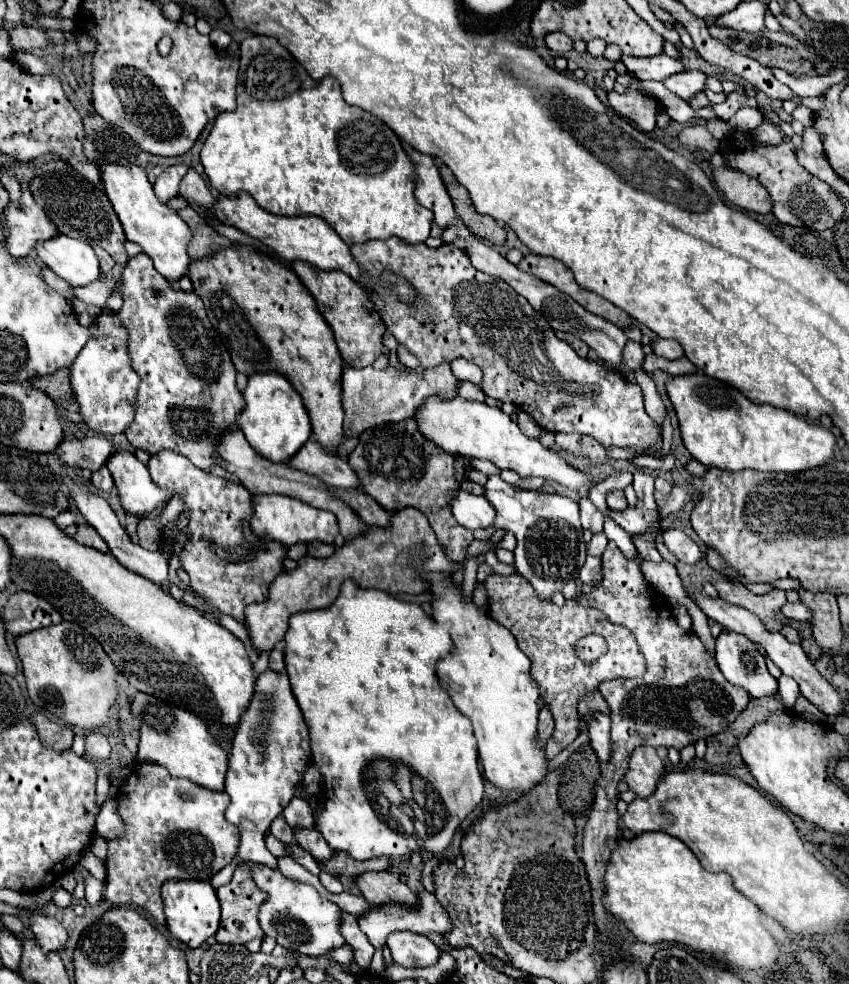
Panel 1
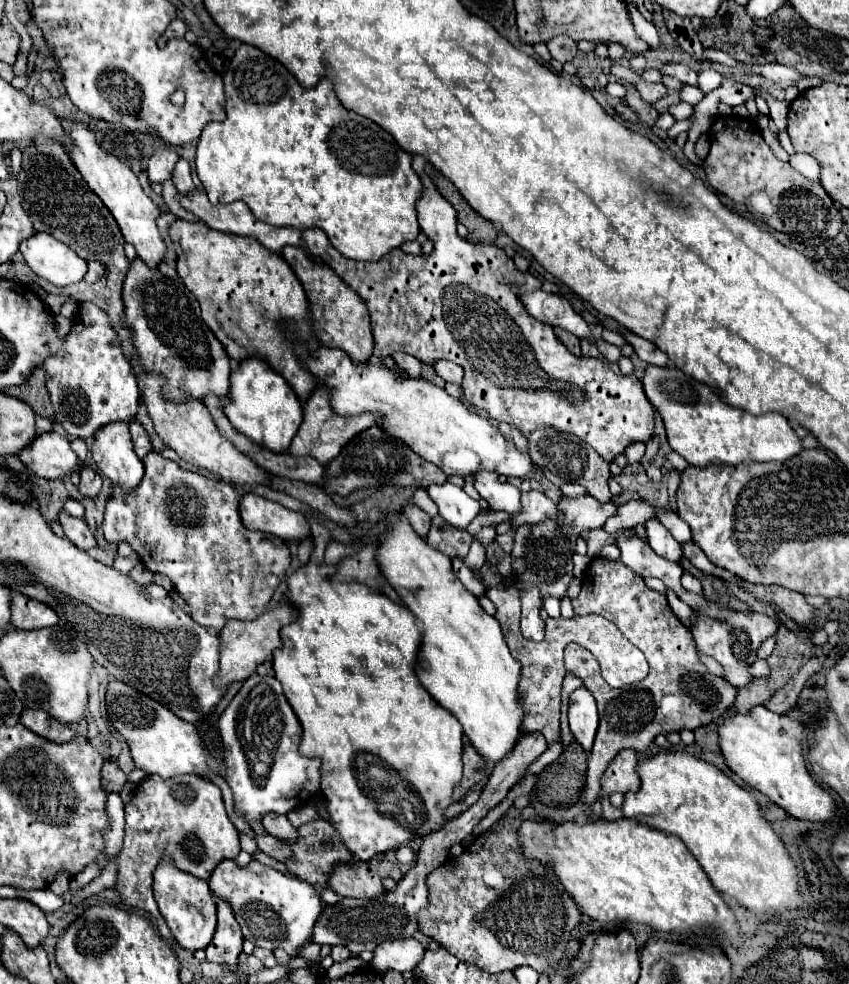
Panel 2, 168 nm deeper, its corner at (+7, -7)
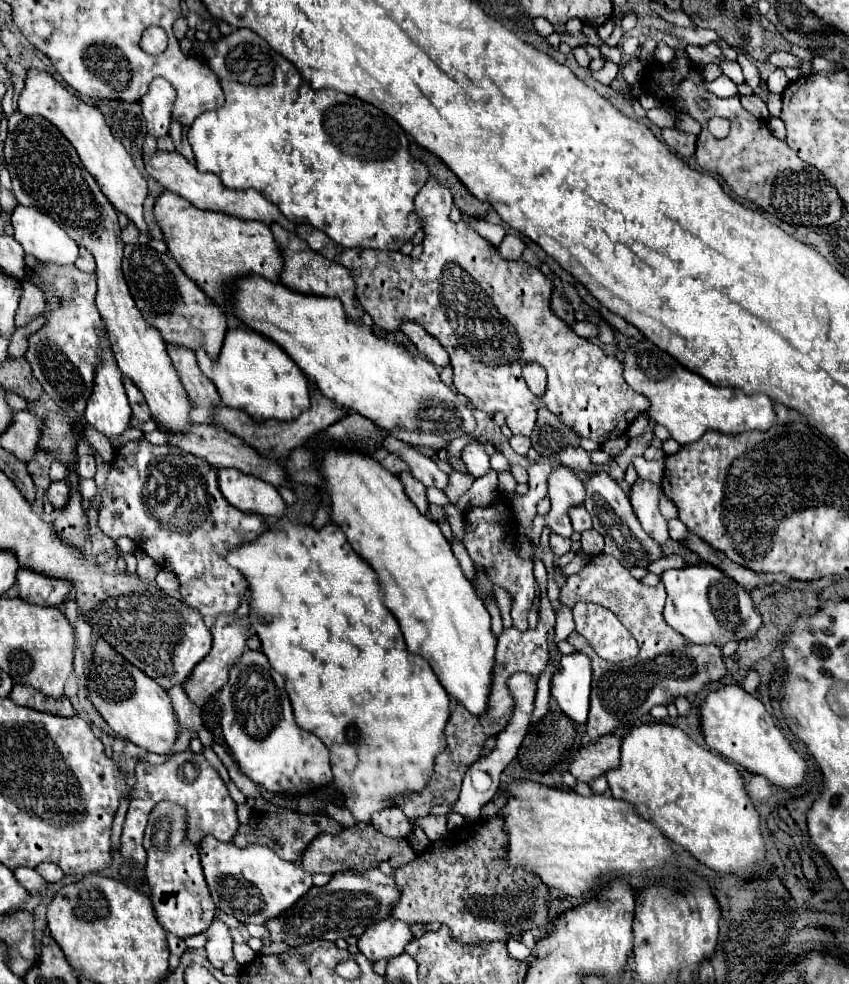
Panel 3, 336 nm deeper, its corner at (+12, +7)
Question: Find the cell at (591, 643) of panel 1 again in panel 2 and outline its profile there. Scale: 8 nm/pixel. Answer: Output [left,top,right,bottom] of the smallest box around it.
[565,559,737,815]

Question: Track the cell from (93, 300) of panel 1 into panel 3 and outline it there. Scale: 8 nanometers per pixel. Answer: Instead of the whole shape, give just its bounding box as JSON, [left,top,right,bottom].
[14,281,44,329]

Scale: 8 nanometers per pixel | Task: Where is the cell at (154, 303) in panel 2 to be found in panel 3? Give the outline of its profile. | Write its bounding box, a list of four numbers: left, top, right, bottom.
[122,245,228,359]

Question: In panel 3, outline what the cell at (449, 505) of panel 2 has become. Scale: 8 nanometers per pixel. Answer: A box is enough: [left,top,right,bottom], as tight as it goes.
[384,433,448,489]

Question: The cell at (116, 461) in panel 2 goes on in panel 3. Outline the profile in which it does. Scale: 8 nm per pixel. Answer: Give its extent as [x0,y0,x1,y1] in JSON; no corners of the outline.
[86,325,132,439]

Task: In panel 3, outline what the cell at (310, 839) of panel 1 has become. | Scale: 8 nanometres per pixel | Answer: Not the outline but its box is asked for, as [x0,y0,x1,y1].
[212,741,260,799]

